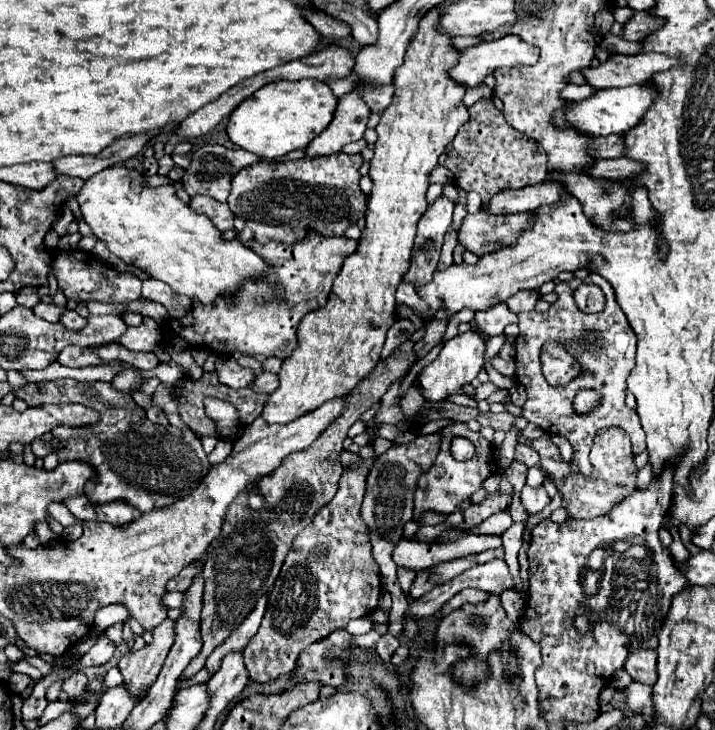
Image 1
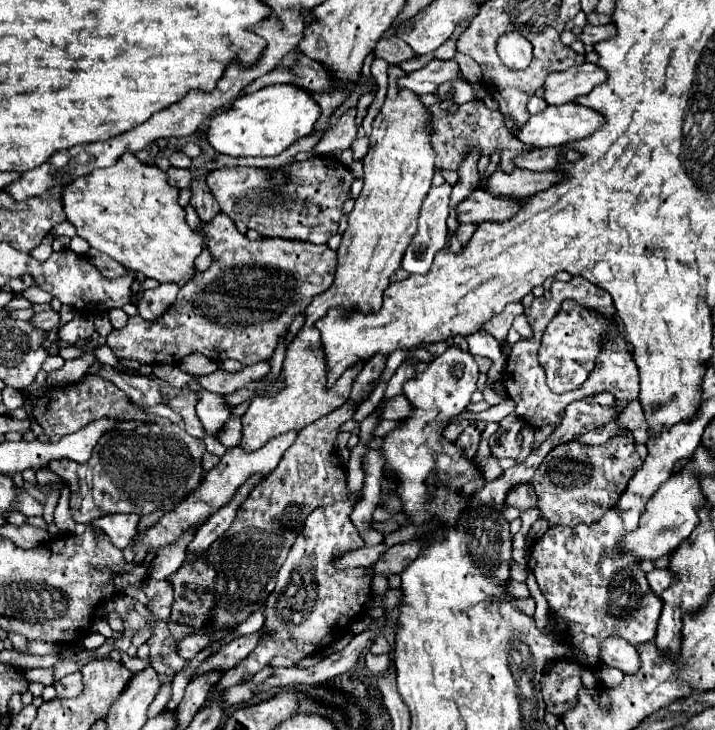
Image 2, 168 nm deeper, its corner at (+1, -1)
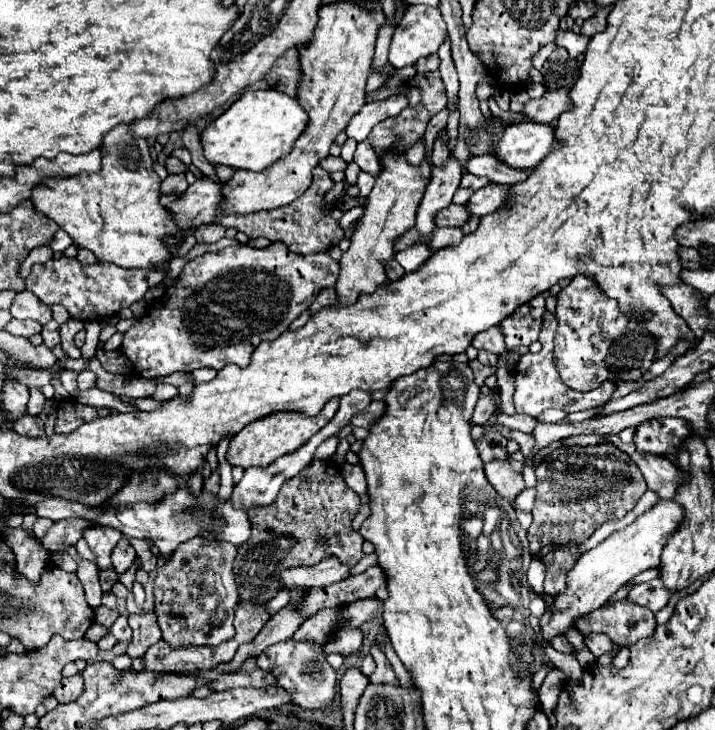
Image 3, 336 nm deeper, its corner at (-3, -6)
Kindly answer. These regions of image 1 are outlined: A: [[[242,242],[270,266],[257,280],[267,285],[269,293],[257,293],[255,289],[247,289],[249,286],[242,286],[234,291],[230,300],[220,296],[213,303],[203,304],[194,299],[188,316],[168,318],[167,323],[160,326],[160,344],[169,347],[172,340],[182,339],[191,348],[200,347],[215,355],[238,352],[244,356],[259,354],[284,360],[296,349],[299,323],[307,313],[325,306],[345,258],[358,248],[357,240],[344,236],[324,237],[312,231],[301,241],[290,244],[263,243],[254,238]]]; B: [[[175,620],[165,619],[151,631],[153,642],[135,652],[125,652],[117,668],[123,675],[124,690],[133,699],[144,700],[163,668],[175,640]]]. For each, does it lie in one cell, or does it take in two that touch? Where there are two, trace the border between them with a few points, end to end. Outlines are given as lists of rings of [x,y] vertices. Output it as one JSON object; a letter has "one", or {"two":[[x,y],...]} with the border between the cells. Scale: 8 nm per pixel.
{"A":"one","B":"one"}

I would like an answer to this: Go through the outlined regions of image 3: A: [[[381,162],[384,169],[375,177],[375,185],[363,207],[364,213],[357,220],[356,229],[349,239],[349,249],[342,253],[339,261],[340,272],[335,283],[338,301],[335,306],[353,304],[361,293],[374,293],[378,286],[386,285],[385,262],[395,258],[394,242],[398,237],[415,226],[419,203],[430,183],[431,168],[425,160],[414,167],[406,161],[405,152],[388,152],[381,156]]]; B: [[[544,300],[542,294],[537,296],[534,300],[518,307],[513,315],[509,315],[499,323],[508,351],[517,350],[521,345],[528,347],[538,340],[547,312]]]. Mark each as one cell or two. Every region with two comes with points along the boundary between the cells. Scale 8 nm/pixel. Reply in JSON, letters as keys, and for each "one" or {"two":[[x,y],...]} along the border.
{"A":"one","B":"one"}

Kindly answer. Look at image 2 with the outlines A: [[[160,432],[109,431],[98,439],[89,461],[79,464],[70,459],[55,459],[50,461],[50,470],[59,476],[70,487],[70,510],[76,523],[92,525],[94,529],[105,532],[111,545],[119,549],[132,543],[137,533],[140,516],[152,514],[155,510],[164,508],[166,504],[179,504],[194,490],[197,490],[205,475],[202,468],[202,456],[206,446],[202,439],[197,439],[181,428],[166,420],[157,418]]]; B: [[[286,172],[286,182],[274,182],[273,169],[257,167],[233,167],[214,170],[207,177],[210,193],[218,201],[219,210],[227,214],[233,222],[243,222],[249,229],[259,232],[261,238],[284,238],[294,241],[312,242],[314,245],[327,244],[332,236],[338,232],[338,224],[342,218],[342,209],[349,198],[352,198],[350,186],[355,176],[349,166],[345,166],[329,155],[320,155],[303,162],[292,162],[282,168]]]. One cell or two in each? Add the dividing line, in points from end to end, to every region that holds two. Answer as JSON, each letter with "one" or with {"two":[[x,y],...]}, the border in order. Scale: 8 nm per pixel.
{"A":{"two":[[139,516],[133,512],[113,512],[91,520],[89,524]]},"B":"one"}

